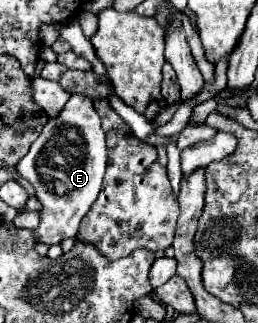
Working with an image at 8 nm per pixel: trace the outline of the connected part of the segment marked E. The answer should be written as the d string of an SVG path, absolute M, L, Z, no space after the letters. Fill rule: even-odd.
M73 94L65 110L45 124L45 130L41 132L37 142L33 142L27 156L17 164L19 174L35 186L37 198L43 204L41 224L35 230L35 242L51 246L59 244L65 238L77 236L81 218L89 212L101 190L105 166L107 148L101 118L89 98Z

